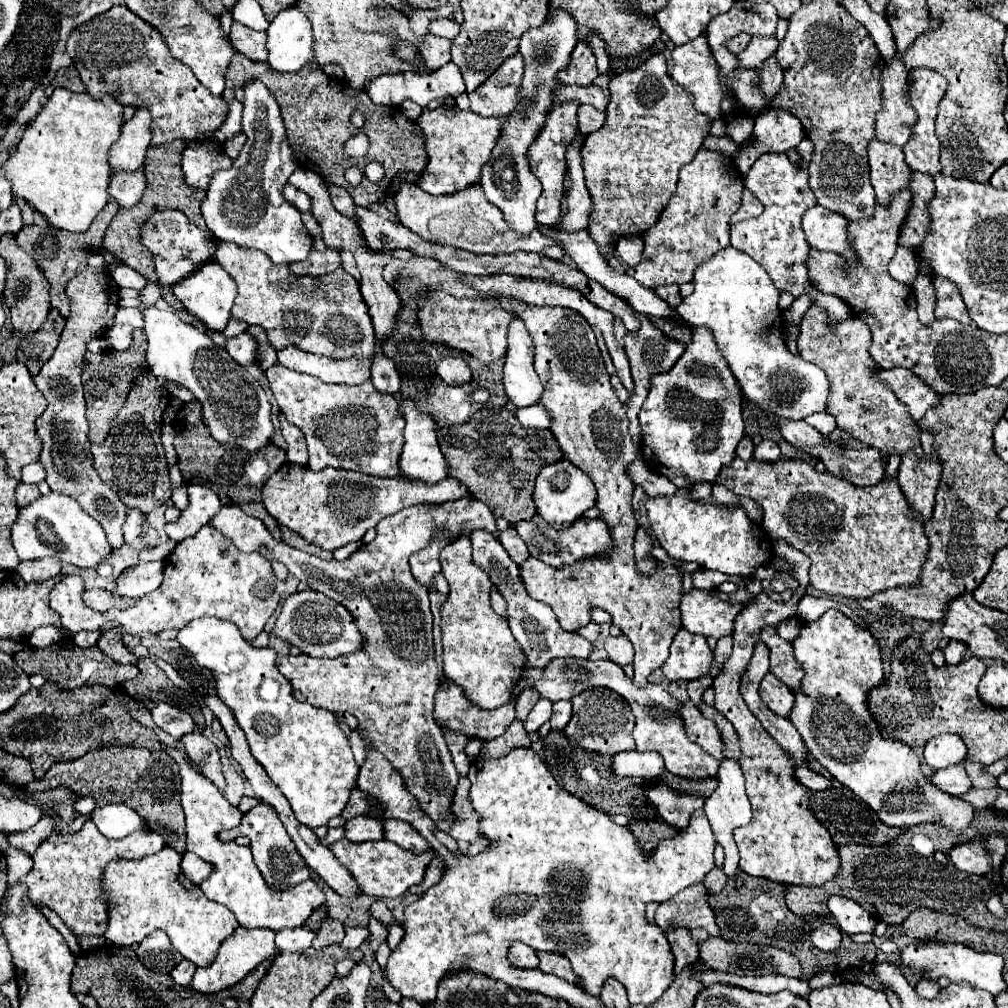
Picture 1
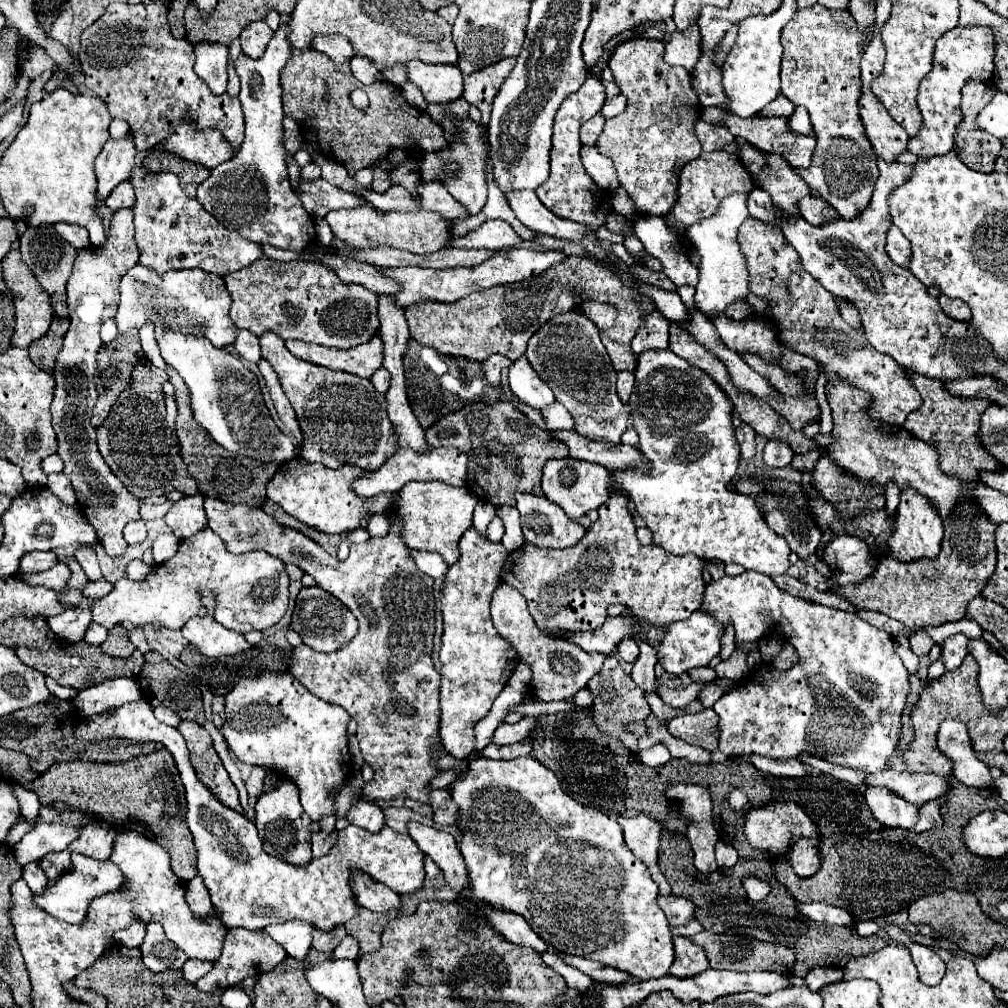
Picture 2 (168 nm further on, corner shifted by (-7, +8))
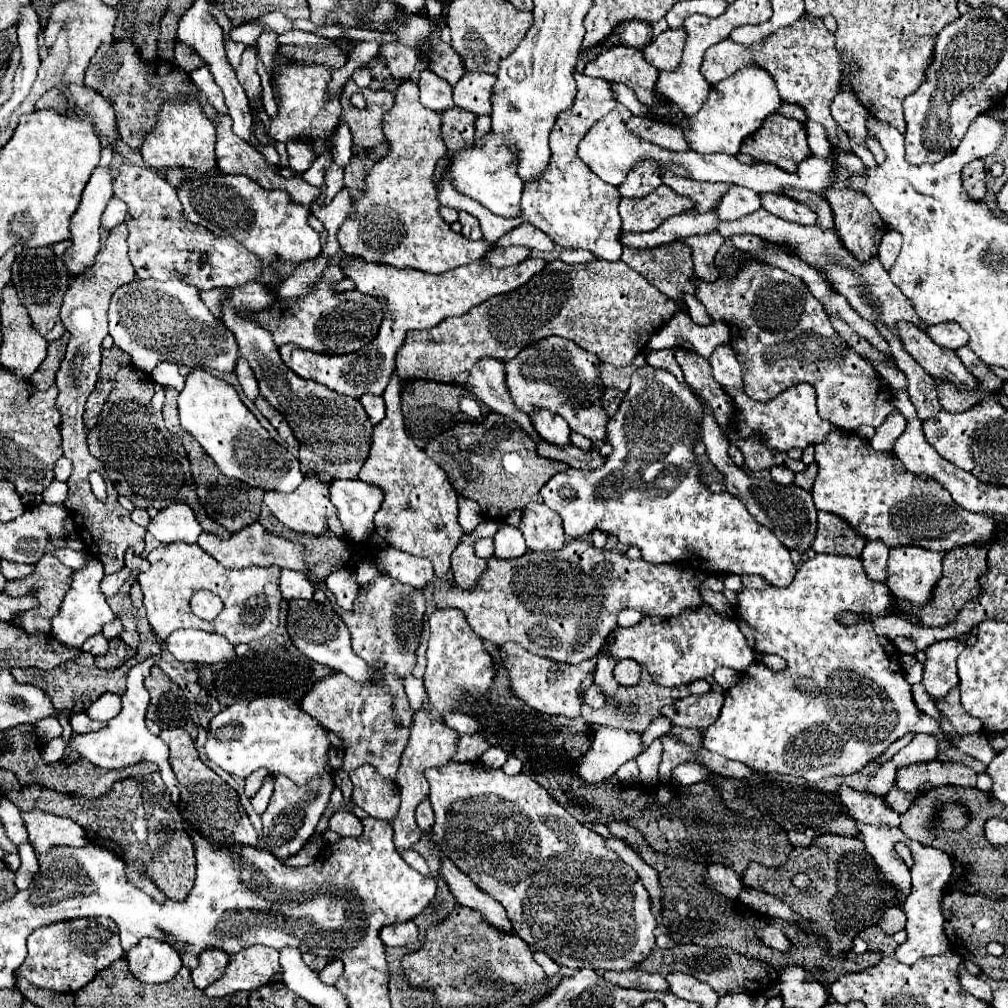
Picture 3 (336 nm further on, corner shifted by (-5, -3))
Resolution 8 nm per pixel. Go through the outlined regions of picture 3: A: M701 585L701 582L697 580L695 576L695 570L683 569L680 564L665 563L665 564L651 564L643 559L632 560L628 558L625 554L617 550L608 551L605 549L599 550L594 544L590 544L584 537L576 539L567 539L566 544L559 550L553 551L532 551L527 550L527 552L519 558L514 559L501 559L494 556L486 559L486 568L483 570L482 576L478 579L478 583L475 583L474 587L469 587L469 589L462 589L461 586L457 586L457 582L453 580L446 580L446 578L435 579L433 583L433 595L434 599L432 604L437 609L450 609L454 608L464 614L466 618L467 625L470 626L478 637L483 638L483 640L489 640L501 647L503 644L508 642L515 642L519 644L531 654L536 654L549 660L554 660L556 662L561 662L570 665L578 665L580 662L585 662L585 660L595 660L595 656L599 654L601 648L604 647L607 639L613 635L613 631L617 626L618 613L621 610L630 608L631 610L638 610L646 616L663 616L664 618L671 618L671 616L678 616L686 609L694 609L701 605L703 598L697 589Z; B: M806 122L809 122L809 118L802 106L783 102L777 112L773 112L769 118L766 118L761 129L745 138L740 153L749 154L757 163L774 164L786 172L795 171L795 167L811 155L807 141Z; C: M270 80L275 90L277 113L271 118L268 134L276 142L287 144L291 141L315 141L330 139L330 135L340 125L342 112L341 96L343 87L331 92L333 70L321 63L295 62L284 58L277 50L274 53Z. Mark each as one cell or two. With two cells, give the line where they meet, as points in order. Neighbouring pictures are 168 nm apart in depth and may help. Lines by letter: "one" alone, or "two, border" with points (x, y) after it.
A: one
B: two, border (777, 112), (779, 111), (787, 117), (804, 123)
C: one

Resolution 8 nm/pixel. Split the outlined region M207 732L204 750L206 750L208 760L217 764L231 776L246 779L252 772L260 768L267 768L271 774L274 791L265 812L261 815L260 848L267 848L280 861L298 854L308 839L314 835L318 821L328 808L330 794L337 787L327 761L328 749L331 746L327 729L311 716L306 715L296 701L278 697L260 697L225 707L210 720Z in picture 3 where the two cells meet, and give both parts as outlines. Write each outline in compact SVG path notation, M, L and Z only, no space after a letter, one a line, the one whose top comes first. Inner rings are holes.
M260 697L252 701L240 701L240 703L225 707L217 716L214 716L210 720L207 732L204 750L206 750L208 760L234 777L246 779L255 770L267 768L271 775L283 774L297 786L302 786L314 775L331 771L327 761L328 749L331 746L327 729L311 716L306 715L296 701L278 697Z
M332 771L320 772L302 786L297 786L283 774L271 775L271 778L274 782L274 791L265 812L261 815L260 848L267 848L281 861L298 854L308 839L314 835L318 821L328 808L330 794L337 786L334 784Z

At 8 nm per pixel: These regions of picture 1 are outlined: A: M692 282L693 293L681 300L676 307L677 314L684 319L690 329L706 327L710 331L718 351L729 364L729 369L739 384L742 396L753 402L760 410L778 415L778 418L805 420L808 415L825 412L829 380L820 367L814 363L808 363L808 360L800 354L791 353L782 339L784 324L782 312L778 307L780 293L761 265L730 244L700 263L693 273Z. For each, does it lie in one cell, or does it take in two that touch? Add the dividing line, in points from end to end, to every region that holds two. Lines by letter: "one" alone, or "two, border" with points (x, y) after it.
A: one

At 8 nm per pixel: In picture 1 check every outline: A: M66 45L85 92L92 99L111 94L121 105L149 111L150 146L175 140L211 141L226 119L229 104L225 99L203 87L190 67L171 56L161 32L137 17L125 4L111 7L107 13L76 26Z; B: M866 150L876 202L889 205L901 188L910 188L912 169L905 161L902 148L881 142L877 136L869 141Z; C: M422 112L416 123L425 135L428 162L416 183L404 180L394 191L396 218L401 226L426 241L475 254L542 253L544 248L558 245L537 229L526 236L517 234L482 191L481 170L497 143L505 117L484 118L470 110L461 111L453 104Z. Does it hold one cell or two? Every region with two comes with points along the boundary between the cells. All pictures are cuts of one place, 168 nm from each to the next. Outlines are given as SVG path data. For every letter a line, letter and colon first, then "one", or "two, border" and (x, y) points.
A: one
B: one
C: two, border (415, 184), (433, 195), (450, 194), (472, 184), (479, 184)

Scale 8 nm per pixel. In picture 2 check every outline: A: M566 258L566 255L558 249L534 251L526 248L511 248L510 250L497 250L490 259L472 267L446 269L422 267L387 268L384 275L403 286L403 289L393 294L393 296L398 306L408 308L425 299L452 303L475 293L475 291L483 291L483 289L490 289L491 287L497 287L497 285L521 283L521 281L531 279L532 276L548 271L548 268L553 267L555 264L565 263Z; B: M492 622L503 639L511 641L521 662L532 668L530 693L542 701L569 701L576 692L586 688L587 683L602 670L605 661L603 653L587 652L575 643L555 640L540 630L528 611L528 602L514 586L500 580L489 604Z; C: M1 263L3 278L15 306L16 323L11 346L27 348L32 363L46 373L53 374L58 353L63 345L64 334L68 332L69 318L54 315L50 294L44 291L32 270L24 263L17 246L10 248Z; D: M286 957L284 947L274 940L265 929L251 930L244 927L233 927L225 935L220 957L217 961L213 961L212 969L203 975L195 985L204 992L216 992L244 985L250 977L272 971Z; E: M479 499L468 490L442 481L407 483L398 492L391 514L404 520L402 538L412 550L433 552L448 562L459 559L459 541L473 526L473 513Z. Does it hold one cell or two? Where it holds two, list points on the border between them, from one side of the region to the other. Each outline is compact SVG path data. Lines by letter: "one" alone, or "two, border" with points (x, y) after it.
A: one
B: one
C: two, border (54, 315), (47, 330), (27, 348)
D: one
E: one

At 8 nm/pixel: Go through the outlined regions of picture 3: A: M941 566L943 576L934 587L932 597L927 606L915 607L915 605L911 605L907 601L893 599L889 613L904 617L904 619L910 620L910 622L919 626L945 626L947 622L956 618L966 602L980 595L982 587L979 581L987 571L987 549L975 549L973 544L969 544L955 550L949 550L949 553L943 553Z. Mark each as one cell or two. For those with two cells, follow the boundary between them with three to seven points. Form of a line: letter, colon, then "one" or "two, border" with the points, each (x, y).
A: one

